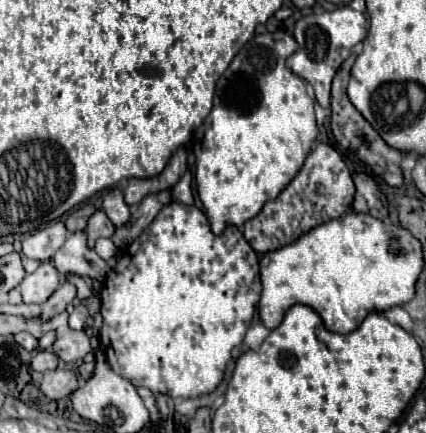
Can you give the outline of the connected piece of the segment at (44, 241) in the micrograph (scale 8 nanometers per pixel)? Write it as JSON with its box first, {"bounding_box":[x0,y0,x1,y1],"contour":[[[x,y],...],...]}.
{"bounding_box":[23,221,69,263],"contour":[[[53,221],[45,229],[31,233],[23,239],[23,255],[29,259],[37,259],[41,263],[49,261],[55,255],[55,251],[65,243],[67,233],[69,231],[61,221]]]}

